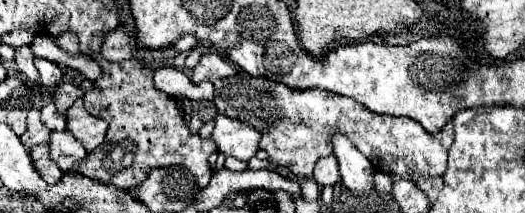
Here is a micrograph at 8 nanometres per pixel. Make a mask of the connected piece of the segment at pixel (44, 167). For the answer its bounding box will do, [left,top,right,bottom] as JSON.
[30,144,62,184]

